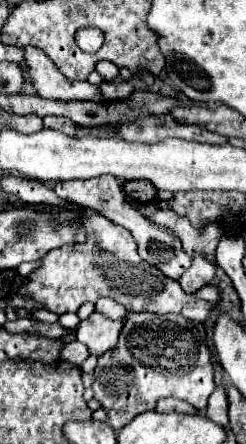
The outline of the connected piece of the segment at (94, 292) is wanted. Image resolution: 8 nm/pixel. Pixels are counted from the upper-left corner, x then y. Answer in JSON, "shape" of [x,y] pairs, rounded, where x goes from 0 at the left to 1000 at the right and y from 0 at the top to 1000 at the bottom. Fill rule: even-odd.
{"shape":[[[378,475],[346,480],[329,511],[354,543],[337,550],[256,552],[191,570],[183,583],[167,583],[167,601],[126,610],[110,619],[110,637],[77,646],[77,669],[142,678],[232,709],[305,705],[354,678],[386,682],[411,669],[443,669],[492,682],[524,705],[711,705],[785,727],[833,723],[858,687],[890,678],[882,651],[858,642],[793,660],[752,660],[720,633],[703,633],[703,642],[630,642],[646,628],[663,628],[663,615],[565,579],[557,552],[516,516],[451,502],[419,484]]]}

